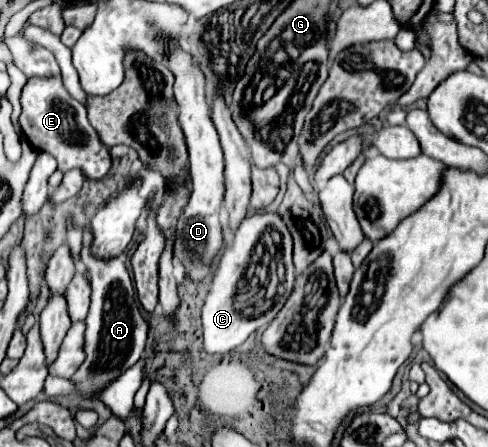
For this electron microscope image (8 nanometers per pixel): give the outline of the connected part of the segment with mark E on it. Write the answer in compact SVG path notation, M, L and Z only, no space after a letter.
M60 76L30 78L22 88L22 114L20 128L26 140L40 152L48 152L56 158L58 170L68 172L72 168L82 170L88 180L102 180L112 168L110 148L104 146L98 132L92 128L86 106L74 100L62 84Z

